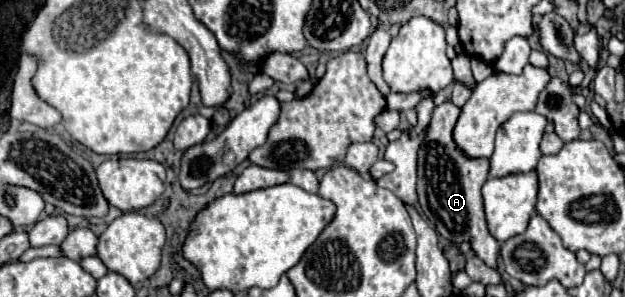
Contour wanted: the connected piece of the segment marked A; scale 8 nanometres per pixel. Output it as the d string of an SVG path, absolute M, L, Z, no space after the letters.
M445 102L435 108L427 134L425 144L419 148L419 164L417 164L417 196L421 204L421 212L425 218L437 228L437 232L455 244L469 242L475 256L479 256L487 266L499 268L499 242L489 234L485 212L483 212L483 196L481 186L489 178L489 160L467 158L453 142L453 128L459 118L459 108L451 102Z

